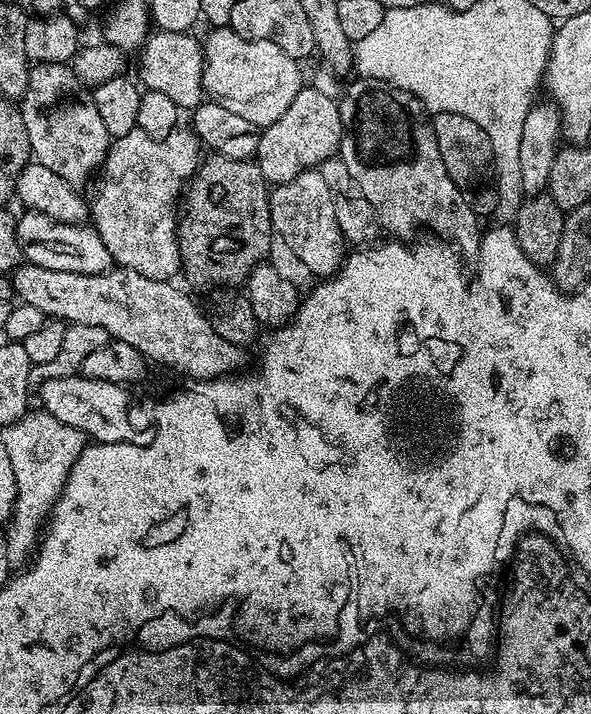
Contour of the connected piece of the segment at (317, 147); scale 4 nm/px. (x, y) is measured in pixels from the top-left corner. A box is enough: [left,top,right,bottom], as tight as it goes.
[254,86,342,186]

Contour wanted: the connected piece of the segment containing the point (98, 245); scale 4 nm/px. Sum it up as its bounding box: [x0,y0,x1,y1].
[16,211,114,274]

